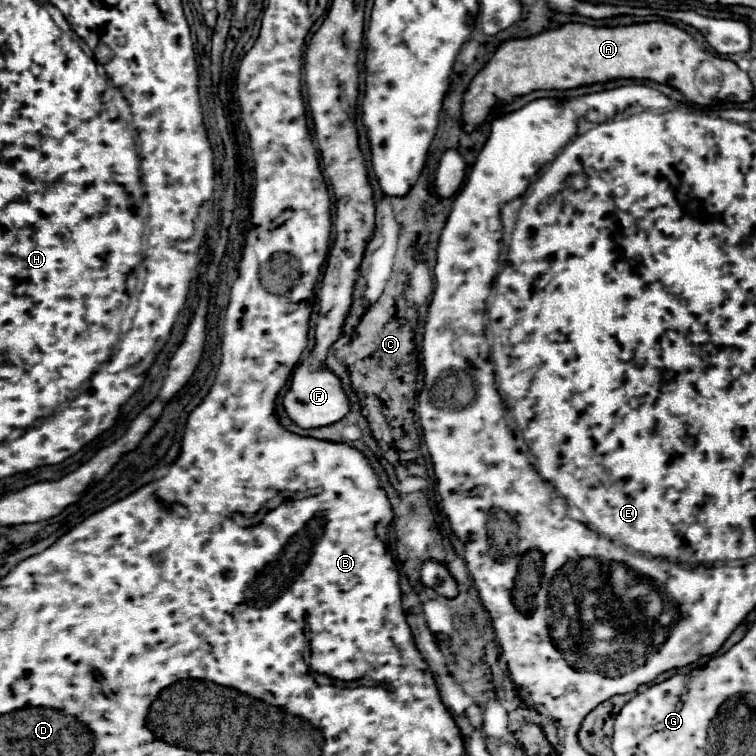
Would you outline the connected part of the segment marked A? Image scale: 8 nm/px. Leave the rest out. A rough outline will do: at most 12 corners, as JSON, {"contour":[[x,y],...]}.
{"contour":[[665,22],[565,24],[503,42],[463,98],[465,130],[533,90],[617,78],[669,84],[707,106],[755,98],[747,72]]}

